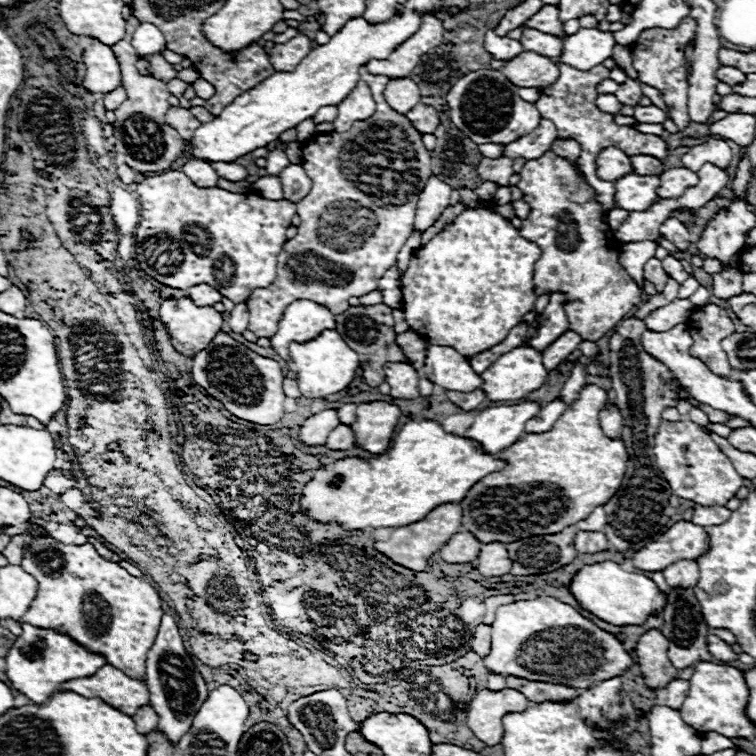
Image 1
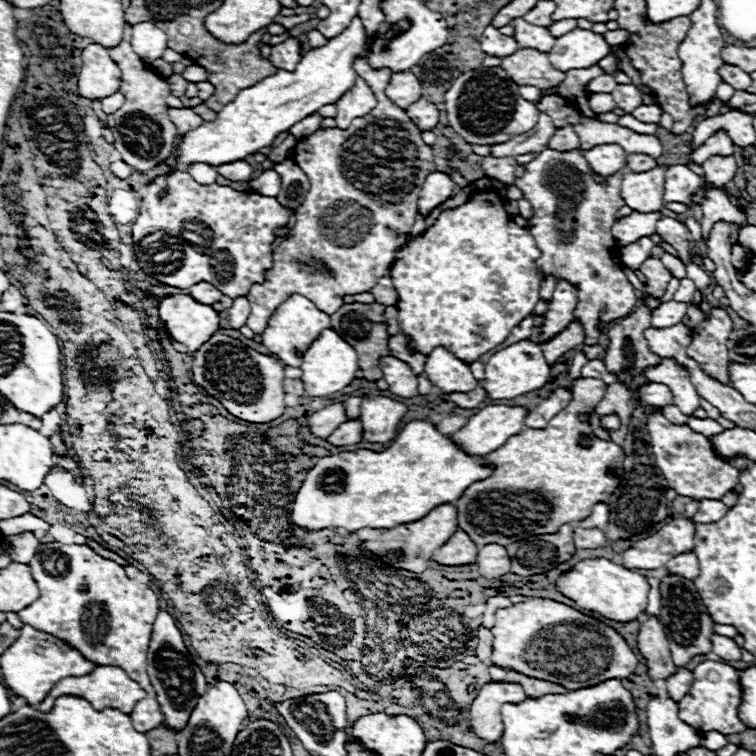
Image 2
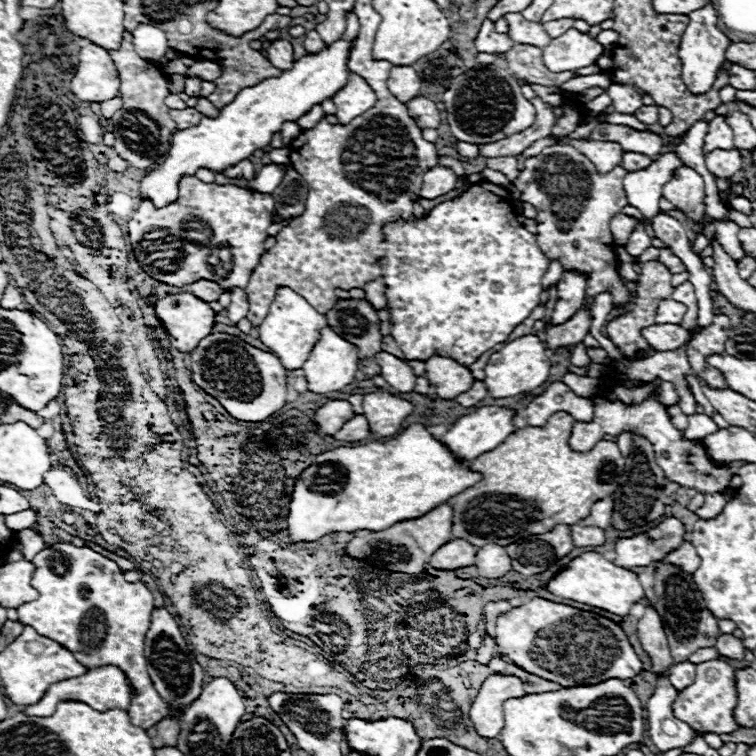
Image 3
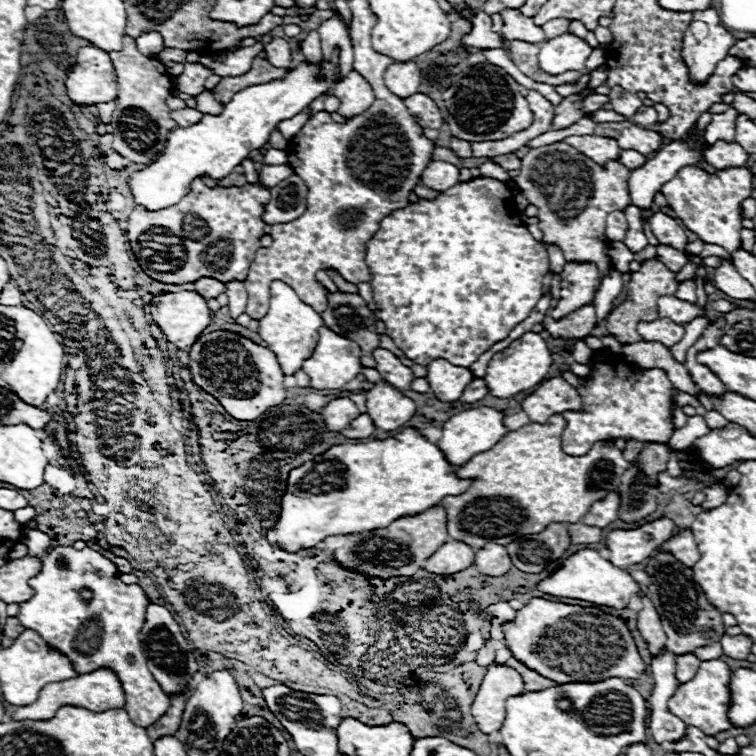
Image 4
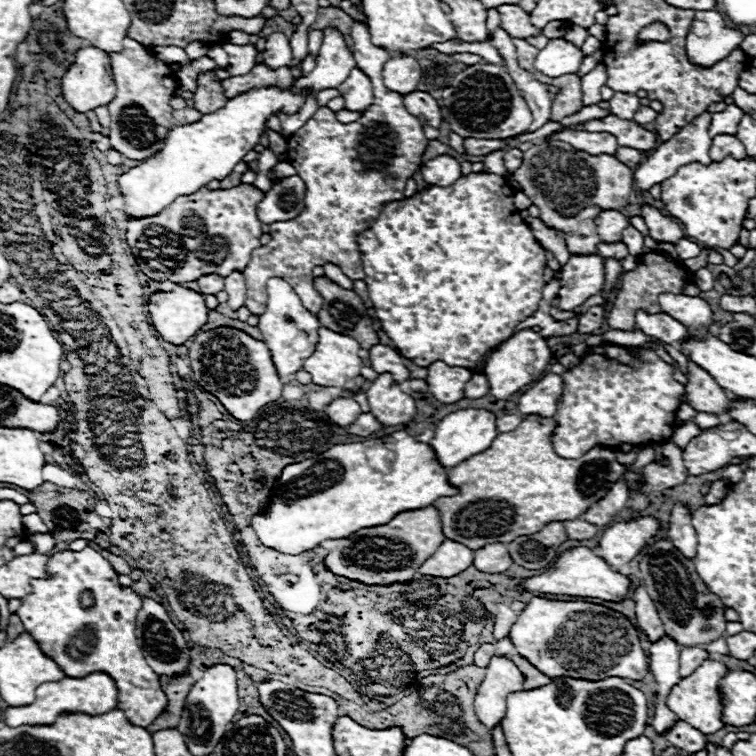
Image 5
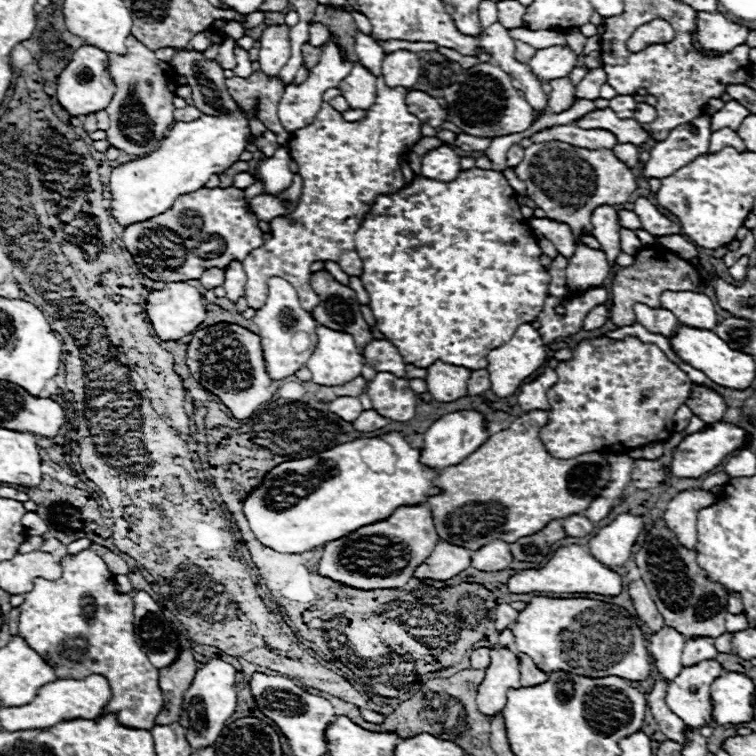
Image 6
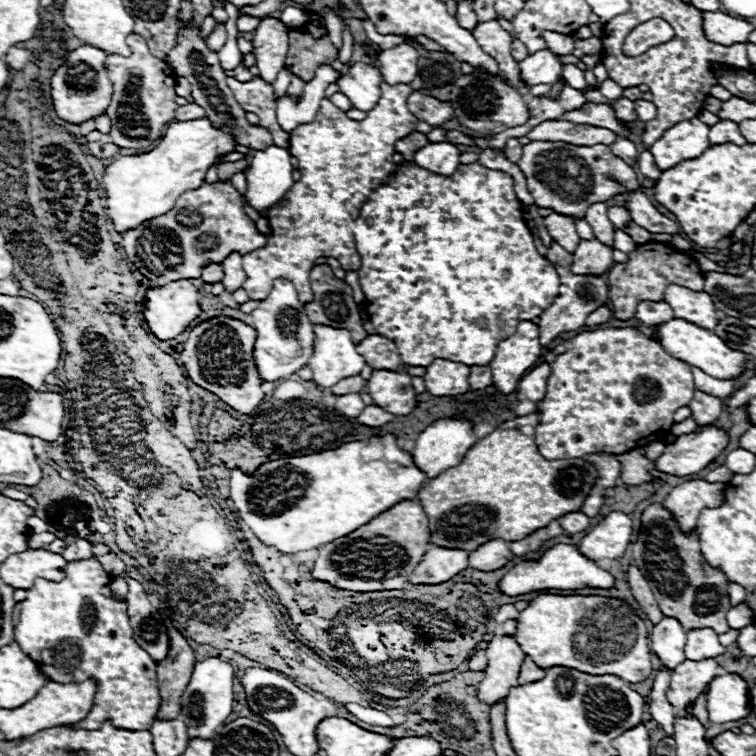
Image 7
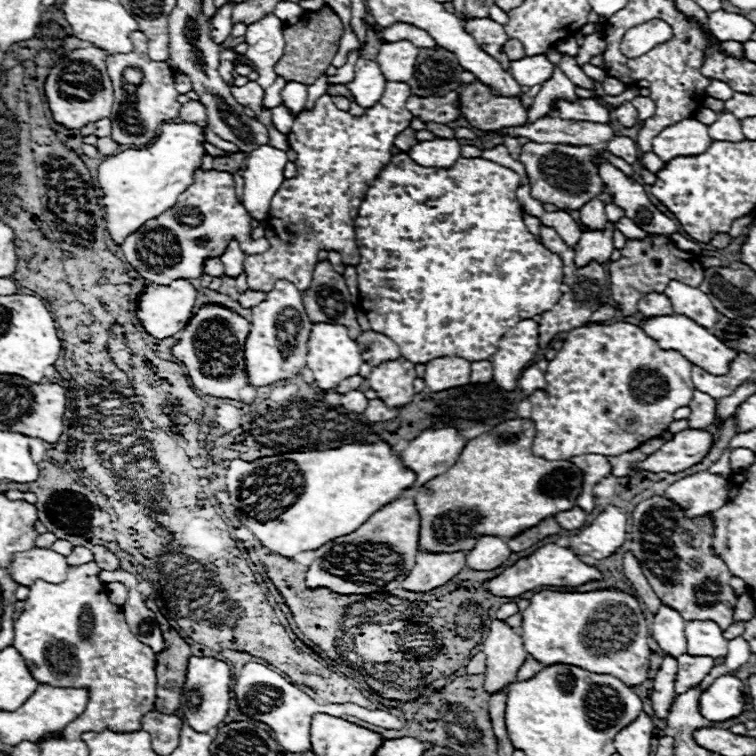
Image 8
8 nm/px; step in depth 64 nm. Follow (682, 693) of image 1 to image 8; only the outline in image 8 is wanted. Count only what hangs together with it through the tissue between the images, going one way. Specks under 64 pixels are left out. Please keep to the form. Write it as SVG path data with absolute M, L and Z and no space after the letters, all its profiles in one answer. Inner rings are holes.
M688 620L684 626L684 634L688 644L686 652L692 656L720 658L728 654L728 640L714 620Z

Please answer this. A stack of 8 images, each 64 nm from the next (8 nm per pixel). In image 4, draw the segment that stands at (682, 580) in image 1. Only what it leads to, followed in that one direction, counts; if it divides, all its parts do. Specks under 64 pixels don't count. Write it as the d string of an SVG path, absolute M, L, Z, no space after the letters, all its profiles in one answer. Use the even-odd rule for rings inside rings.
M680 528L672 540L668 540L666 544L666 550L670 550L678 562L686 564L686 566L694 566L698 560L700 560L700 554L698 554L698 546L696 546L696 540L694 540L694 534L686 528Z

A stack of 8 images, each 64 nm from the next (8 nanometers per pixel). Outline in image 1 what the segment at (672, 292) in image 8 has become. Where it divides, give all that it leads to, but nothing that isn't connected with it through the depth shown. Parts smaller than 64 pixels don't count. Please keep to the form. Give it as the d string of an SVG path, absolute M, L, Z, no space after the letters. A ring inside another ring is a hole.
M674 300L662 308L656 308L652 314L648 314L644 318L648 330L654 330L654 332L664 332L664 330L670 330L674 328L676 324L682 324L690 318L694 310L694 304L690 300Z

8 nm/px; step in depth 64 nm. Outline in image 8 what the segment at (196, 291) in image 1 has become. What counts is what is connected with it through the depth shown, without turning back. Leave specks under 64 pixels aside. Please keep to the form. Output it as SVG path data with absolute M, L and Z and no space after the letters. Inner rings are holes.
M212 258L204 262L204 272L210 276L222 276L224 274L224 264L220 262L220 258Z

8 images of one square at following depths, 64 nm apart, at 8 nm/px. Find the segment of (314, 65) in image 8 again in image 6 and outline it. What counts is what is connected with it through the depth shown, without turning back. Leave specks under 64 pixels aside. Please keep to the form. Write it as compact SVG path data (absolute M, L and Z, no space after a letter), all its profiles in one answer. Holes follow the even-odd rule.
M310 42L304 44L302 48L302 56L304 56L304 66L310 70L322 56L322 46L312 46Z

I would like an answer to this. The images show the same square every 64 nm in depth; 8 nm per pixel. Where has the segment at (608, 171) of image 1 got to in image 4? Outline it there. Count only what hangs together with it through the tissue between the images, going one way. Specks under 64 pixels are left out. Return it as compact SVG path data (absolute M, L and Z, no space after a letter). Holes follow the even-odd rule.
M596 134L568 136L568 138L564 138L564 142L572 144L574 148L578 148L588 158L596 160L600 166L606 164L608 160L618 160L618 156L620 156L620 148L618 148L616 140L606 138L606 136L596 136Z

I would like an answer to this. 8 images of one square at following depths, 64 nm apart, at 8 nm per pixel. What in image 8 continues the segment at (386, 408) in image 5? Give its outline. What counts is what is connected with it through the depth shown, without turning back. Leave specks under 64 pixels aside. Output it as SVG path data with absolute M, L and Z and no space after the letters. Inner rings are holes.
M396 358L388 360L384 364L378 364L372 368L368 374L368 386L378 392L378 398L384 400L390 408L392 406L406 406L414 392L414 382L416 370L414 364L406 358Z

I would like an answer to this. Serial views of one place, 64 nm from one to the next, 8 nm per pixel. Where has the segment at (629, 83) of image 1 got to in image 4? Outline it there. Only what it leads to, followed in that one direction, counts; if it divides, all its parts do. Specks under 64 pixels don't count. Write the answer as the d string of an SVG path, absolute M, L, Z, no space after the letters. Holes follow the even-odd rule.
M612 88L610 104L612 104L614 112L622 114L624 118L632 118L638 112L638 108L642 106L642 100L632 92L626 92L622 88Z

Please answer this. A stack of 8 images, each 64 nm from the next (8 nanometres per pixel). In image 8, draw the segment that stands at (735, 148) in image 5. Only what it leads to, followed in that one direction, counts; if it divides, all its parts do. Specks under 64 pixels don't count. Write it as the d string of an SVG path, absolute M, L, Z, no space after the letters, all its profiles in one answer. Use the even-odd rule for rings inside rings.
M730 112L718 114L718 120L714 124L710 124L710 136L712 136L712 140L720 140L720 142L744 140L740 120L736 120L736 116L732 116Z

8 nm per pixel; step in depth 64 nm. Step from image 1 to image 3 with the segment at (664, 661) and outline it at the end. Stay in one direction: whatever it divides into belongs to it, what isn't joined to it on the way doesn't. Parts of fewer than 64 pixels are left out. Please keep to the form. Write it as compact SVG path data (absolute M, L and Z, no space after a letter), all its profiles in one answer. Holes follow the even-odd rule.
M646 606L646 614L638 622L638 638L642 642L642 648L648 652L652 660L654 672L674 666L674 660L668 650L668 640L662 628L662 618L652 606Z

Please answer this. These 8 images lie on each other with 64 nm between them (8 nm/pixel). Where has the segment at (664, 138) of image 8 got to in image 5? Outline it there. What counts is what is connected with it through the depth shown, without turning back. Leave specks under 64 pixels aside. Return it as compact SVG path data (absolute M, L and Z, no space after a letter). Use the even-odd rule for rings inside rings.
M704 112L700 114L692 124L680 128L680 132L676 132L676 136L672 136L670 140L666 142L660 142L660 146L656 146L650 156L634 170L634 180L636 180L636 188L638 190L650 190L654 184L660 184L664 182L666 178L670 178L672 174L676 174L676 170L684 164L690 164L690 162L704 162L704 164L710 164L710 156L708 156L708 148L710 148L710 142L712 138L708 136L708 128L710 128L710 114Z

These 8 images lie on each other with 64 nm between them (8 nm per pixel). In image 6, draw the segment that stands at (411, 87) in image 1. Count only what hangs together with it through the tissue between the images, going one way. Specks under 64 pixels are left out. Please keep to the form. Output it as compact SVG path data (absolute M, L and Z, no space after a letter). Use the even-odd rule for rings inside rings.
M408 50L390 52L382 60L382 76L390 88L412 88L420 78L420 60L414 52Z

